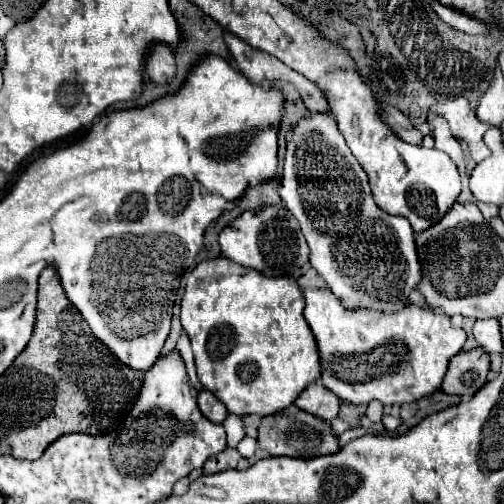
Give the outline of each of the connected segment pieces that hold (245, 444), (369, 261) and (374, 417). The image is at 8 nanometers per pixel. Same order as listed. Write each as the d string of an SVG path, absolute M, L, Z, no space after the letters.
M245 437L245 439L237 445L237 451L239 451L243 457L247 457L247 459L251 459L251 457L253 457L255 449L257 449L257 441L255 441L255 439L251 439L251 437Z
M329 111L307 113L295 123L291 139L287 141L283 175L277 191L301 225L301 233L311 249L311 267L327 281L329 289L337 293L347 309L359 309L359 305L365 305L367 309L395 311L407 303L407 293L415 289L421 279L421 265L413 245L413 229L405 217L393 217L375 205L367 173L353 157Z
M371 401L371 403L367 405L367 413L365 413L365 415L369 417L369 421L381 423L381 419L383 419L383 405L381 405L379 401Z

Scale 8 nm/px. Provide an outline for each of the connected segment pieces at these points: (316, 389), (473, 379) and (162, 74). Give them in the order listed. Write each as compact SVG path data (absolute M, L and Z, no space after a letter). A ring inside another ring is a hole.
M311 383L307 385L305 391L299 393L299 397L295 399L295 405L307 413L313 413L315 417L331 421L339 413L341 399L329 389L325 389L321 383Z
M481 347L473 351L461 351L449 361L449 369L443 377L441 391L449 395L475 395L489 373L489 353Z
M157 43L151 49L149 61L147 61L147 75L149 75L149 79L159 83L159 85L165 85L167 81L171 81L175 77L175 69L177 69L177 65L175 65L173 51L167 45Z

